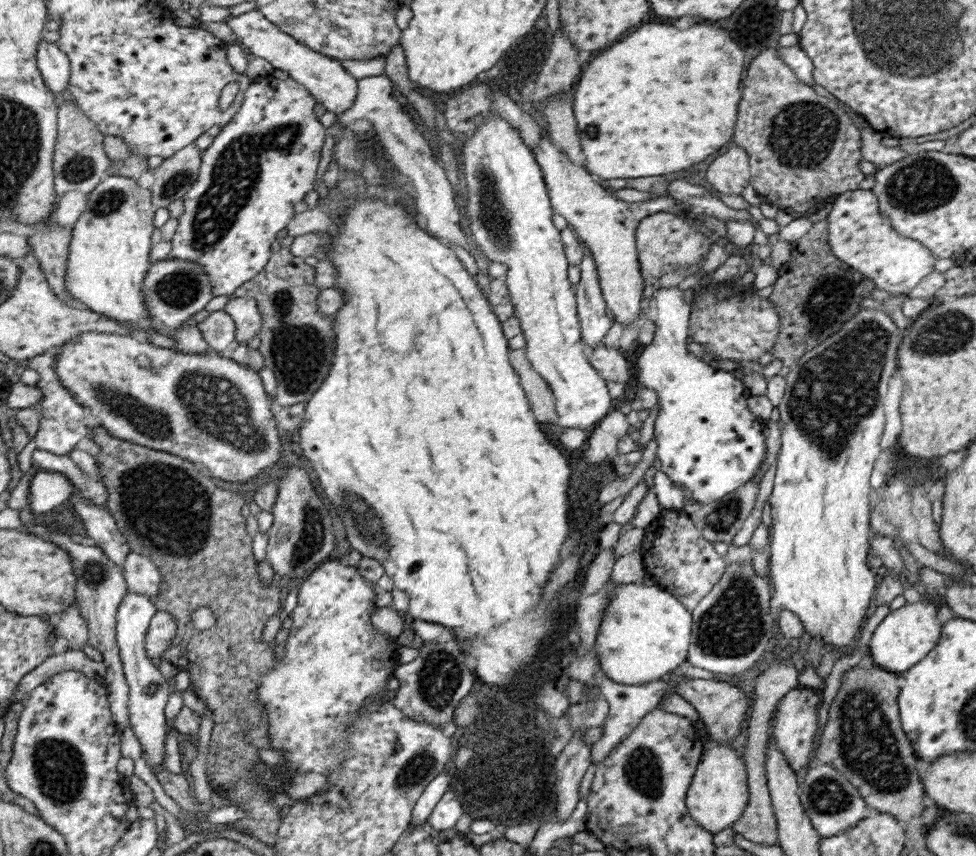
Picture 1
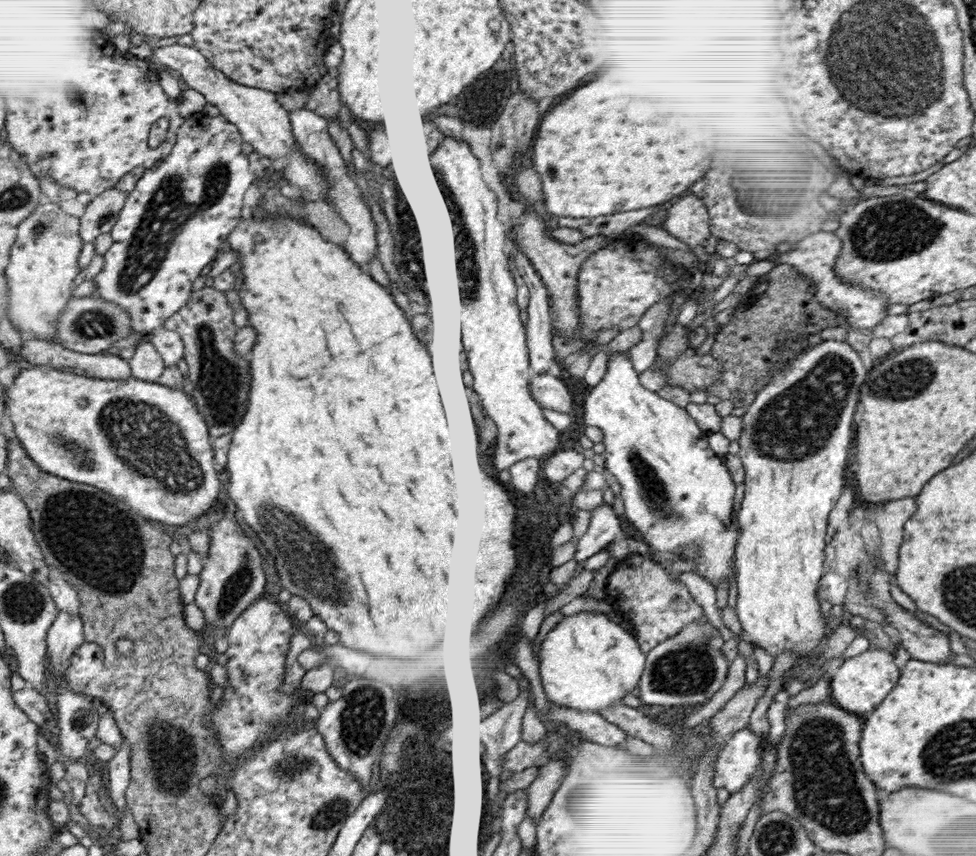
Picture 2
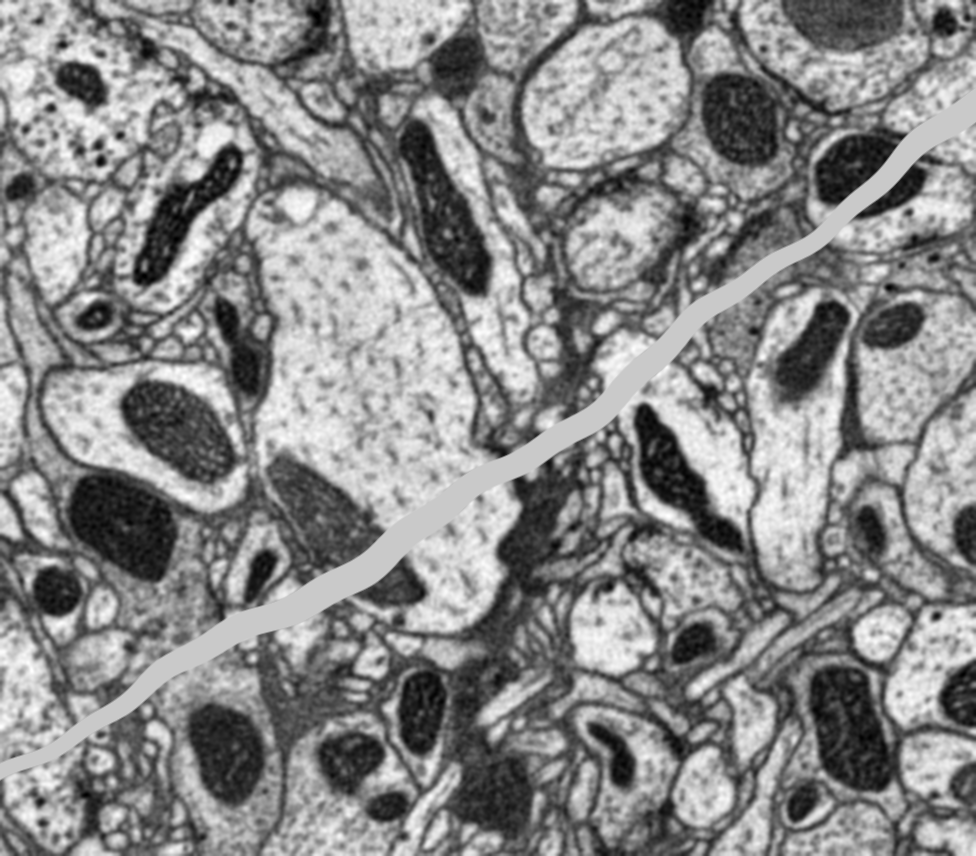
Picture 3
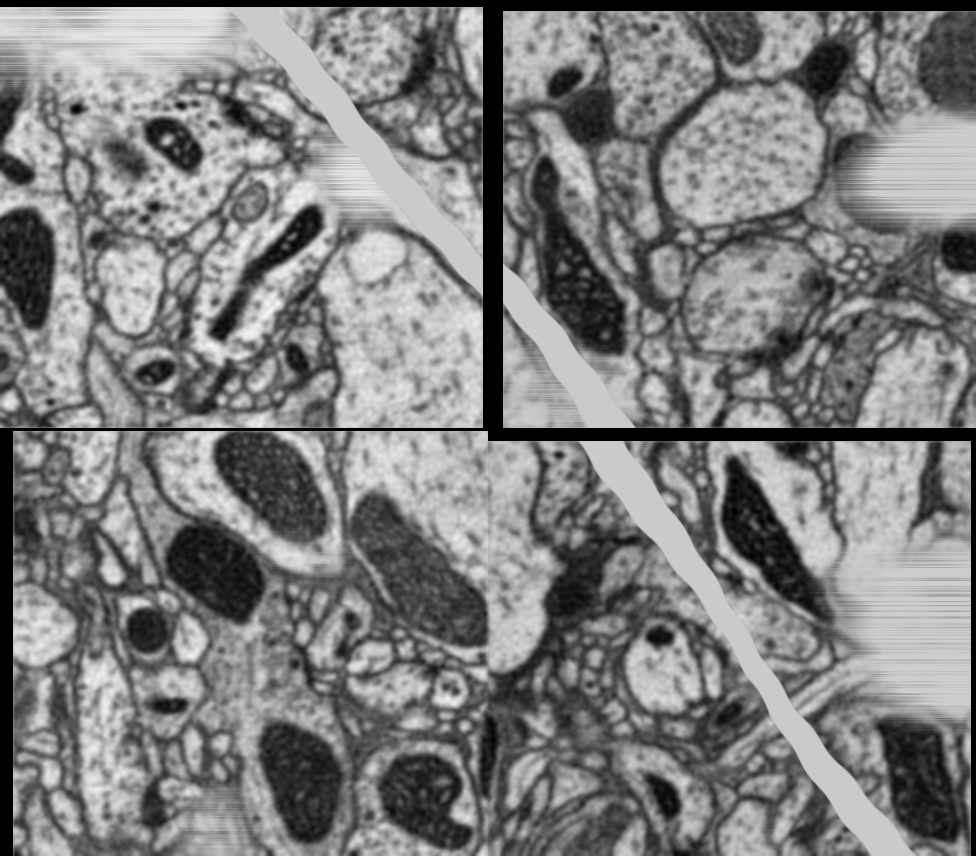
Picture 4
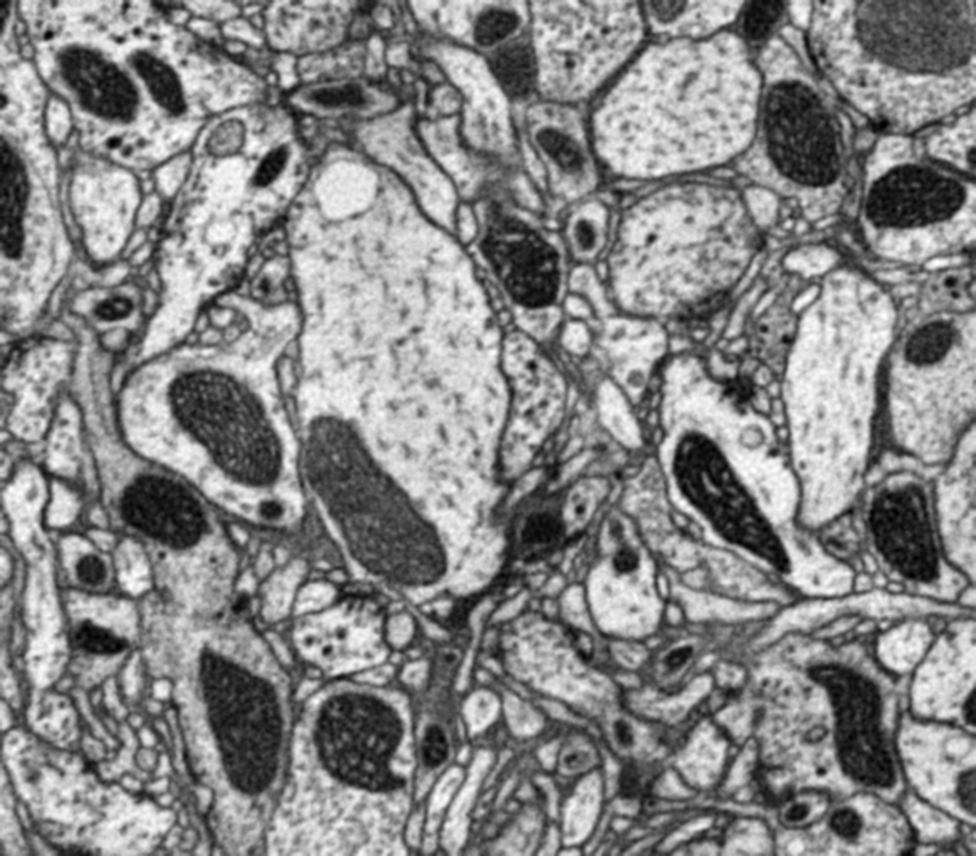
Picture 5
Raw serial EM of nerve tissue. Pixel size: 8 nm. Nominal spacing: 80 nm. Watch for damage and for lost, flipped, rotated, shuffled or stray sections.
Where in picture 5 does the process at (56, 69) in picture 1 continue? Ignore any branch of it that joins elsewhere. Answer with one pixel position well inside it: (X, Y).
(59, 117)

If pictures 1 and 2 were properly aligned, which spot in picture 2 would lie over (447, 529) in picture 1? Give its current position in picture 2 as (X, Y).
(380, 565)

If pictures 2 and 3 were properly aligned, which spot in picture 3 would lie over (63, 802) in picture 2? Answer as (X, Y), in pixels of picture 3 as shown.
(117, 804)

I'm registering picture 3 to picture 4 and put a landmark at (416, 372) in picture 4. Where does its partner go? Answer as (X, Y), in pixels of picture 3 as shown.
(342, 318)

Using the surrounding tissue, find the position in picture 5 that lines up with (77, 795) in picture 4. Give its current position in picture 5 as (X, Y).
(22, 735)

